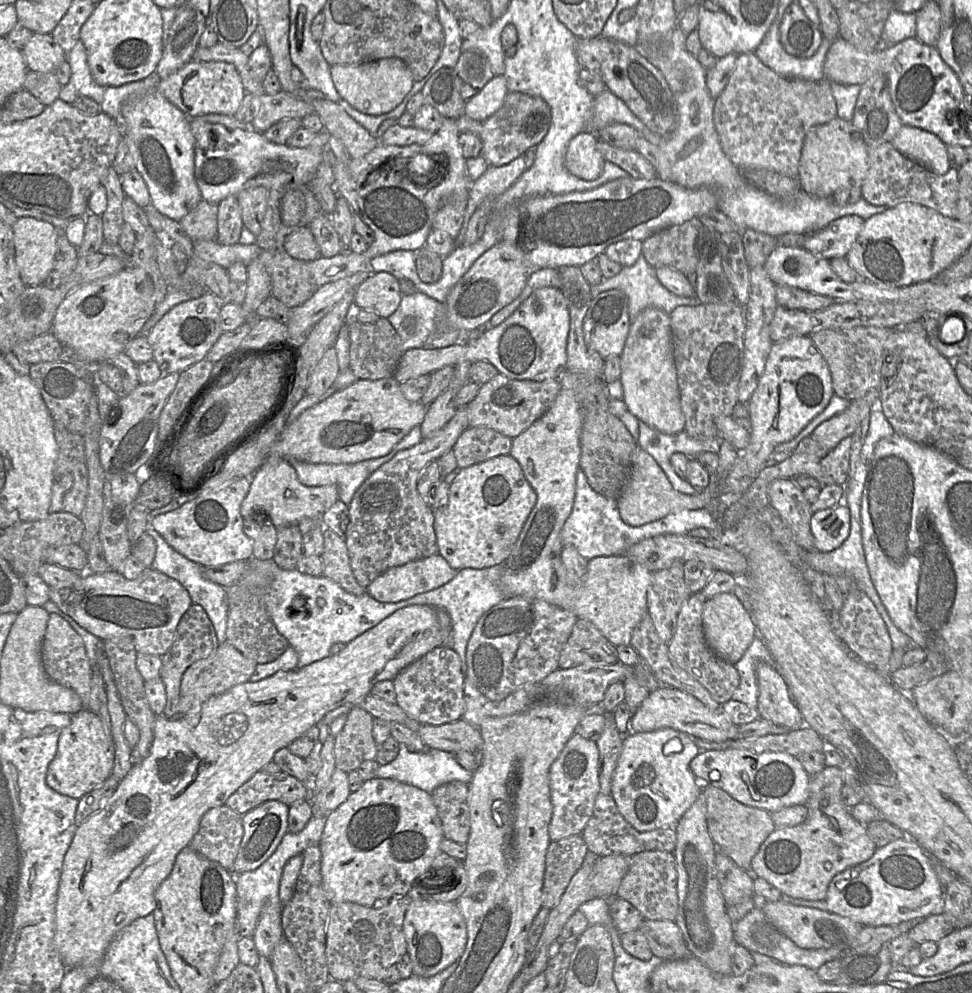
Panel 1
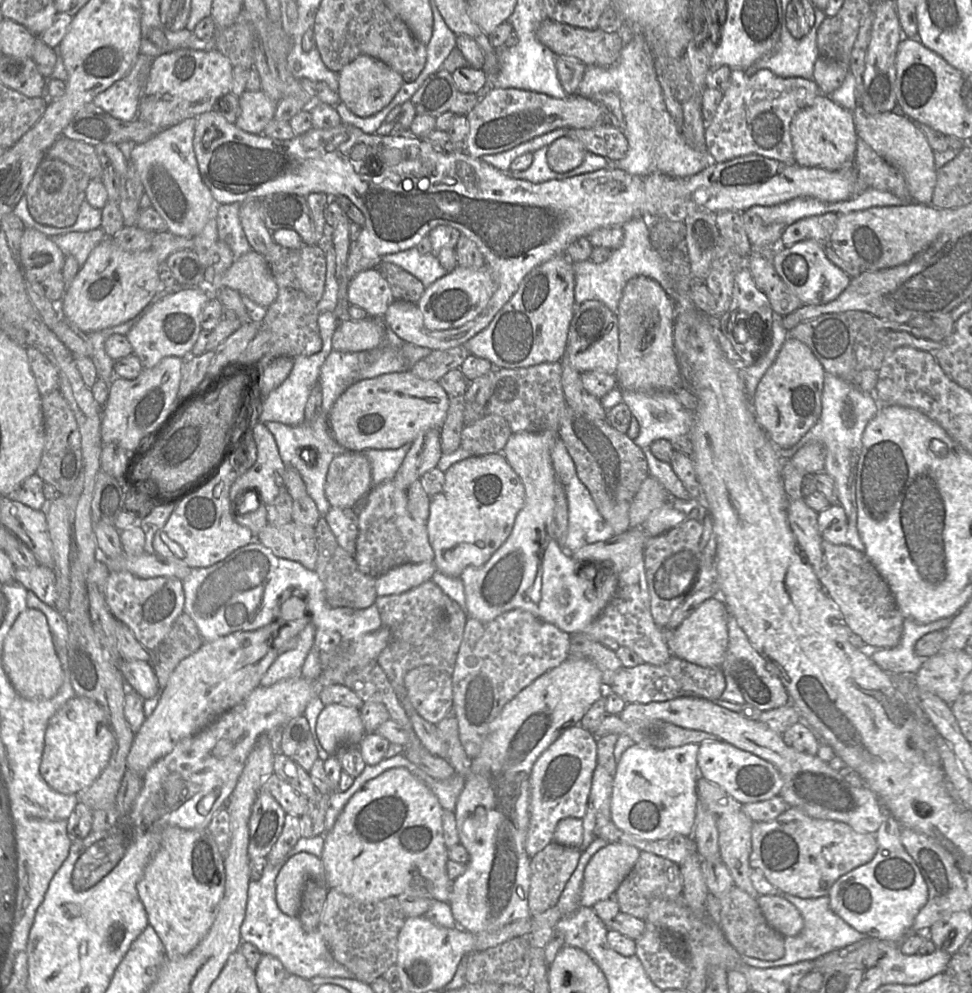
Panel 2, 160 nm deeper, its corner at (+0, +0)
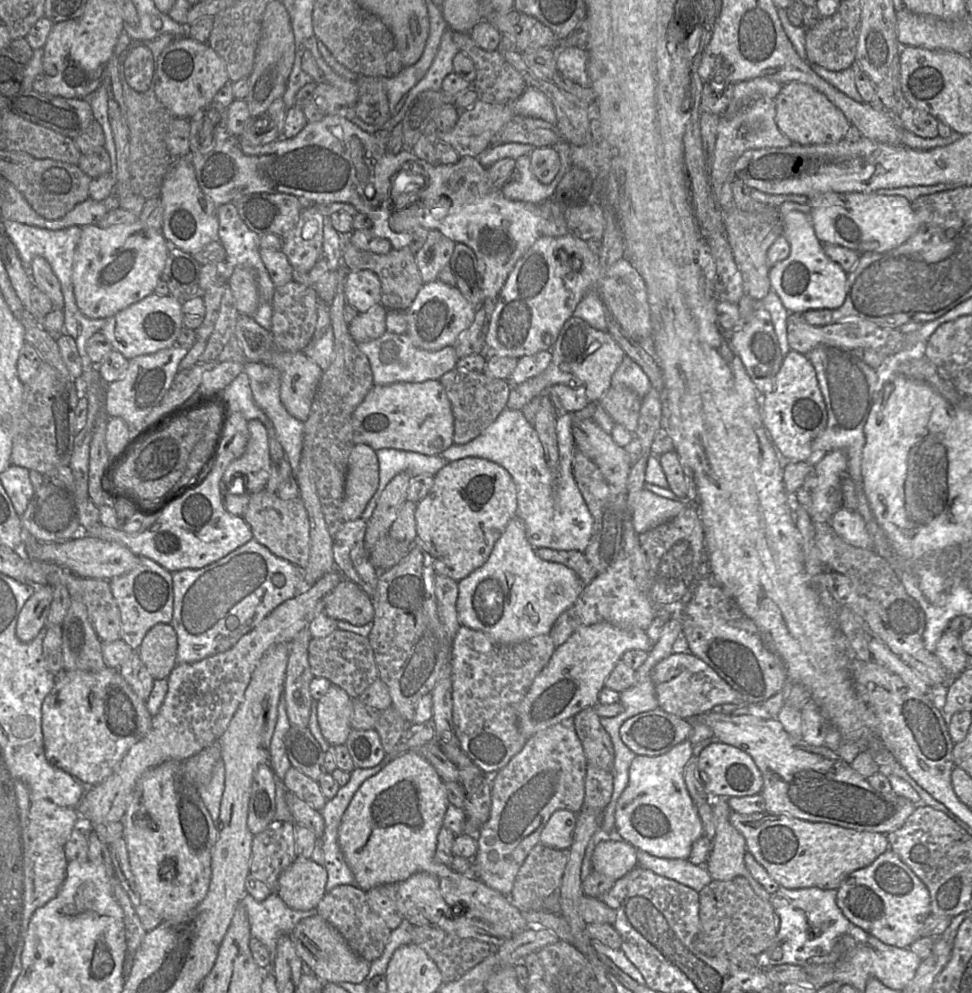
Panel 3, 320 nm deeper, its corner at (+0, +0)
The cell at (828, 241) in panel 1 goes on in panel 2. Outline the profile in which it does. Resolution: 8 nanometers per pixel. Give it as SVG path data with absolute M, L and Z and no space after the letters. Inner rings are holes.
M825 213L800 219L784 228L779 246L788 247L797 242L812 239L822 245L828 244L839 215Z

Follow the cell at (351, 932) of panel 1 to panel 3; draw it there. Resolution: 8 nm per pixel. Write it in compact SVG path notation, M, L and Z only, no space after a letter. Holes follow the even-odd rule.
M339 885L326 893L316 907L317 915L332 925L346 940L349 947L369 962L378 959L388 943L391 930L375 914L366 901L366 891L358 886Z

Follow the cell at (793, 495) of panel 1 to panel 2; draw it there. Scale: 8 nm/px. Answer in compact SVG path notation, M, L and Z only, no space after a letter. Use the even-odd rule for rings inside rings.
M804 499L789 500L789 526L797 543L827 594L839 607L850 630L871 649L898 645L903 633L904 616L883 577L864 552L848 545L834 545L824 540L818 529L818 513Z

